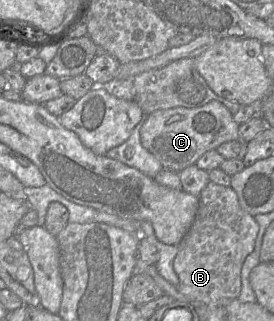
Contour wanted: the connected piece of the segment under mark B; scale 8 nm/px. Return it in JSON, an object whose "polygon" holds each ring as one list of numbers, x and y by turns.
{"polygon":[[209,181,199,195,195,220,178,244,178,252,173,261,174,271,179,278,179,292,191,302,206,305,225,305,228,301,237,299,242,288,241,268,246,257,254,250,258,231,255,218,242,209,234,189]]}

